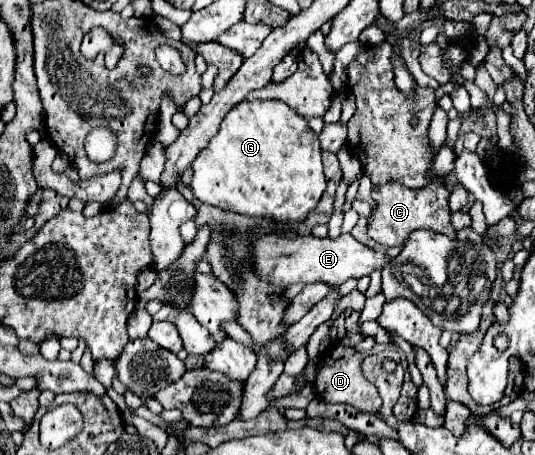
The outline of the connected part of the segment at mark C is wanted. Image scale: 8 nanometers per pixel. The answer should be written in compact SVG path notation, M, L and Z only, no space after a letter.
M389 181L385 185L373 187L371 195L373 195L377 207L369 215L367 233L377 243L383 243L387 247L405 243L409 233L415 229L433 229L447 237L455 237L455 229L451 225L451 211L449 211L449 191L445 189L443 183L433 181L431 185L427 185L423 189L409 189L401 183Z

